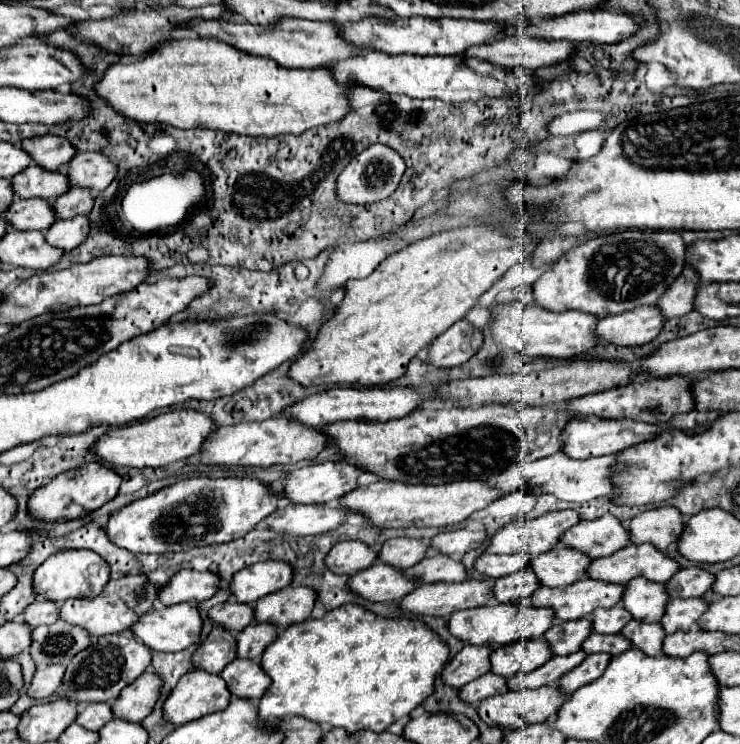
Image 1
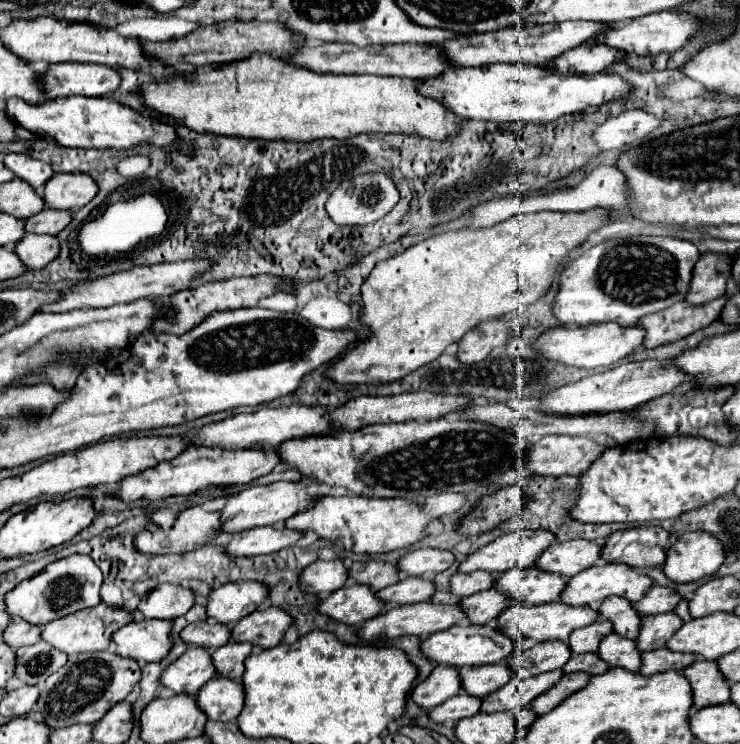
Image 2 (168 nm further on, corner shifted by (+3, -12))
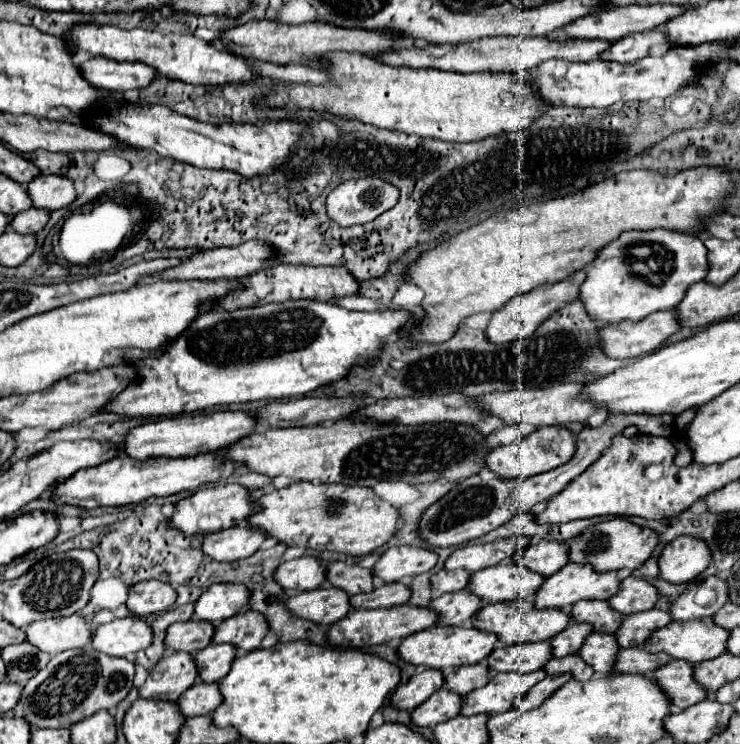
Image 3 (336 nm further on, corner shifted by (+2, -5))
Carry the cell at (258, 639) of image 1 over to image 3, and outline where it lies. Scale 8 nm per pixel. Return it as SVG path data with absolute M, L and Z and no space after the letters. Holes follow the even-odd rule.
M209 645L203 651L195 653L193 661L199 669L199 679L203 683L219 683L227 669L231 669L231 661L235 659L233 645Z

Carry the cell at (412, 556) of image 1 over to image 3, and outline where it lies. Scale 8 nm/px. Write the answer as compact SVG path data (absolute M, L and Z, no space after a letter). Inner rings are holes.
M333 561L327 563L327 583L343 589L349 595L357 593L369 593L373 585L373 573L371 569L363 569L359 565L349 565L345 561Z

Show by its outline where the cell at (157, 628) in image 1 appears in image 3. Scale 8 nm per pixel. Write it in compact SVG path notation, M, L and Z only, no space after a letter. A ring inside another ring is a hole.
M129 615L125 619L113 619L95 629L91 645L95 651L101 651L111 657L127 657L151 645L153 633L149 623L141 617Z

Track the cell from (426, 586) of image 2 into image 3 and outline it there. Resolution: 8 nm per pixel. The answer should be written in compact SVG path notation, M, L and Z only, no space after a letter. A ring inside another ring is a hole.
M385 583L371 593L359 593L351 597L351 609L381 609L381 607L395 607L409 601L409 587L403 583Z

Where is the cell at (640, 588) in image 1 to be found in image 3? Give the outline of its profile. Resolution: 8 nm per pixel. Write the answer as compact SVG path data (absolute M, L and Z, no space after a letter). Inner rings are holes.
M579 601L569 613L573 623L589 623L595 633L615 633L623 617L607 609L607 601Z

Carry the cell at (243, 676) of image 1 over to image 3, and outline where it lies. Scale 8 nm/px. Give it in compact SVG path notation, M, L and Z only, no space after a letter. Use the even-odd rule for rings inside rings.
M195 683L189 687L179 699L177 707L183 717L197 717L197 715L211 715L223 697L219 697L217 683Z

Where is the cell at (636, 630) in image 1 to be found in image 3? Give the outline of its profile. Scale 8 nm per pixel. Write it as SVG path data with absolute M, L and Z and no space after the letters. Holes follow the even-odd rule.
M589 633L583 645L579 647L577 655L593 667L595 677L609 675L611 665L615 665L615 653L619 651L619 645L613 635L601 635L601 633Z

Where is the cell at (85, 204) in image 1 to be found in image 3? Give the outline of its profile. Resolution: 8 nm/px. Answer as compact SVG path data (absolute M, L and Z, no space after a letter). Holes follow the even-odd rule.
M31 207L31 209L23 211L23 213L17 213L17 215L11 219L9 227L11 227L15 233L29 235L29 233L41 231L41 229L45 227L47 219L49 219L49 213L47 213L47 211L41 211L41 209Z

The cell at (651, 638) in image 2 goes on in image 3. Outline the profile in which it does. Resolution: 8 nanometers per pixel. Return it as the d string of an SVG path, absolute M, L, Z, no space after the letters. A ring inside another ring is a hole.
M659 609L633 613L631 617L623 619L621 627L615 631L615 639L619 647L639 647L655 629L661 629L669 621L671 621L669 613Z

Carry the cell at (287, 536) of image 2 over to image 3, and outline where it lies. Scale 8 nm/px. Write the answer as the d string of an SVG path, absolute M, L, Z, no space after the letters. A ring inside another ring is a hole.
M239 525L239 527L207 533L201 549L205 555L209 555L215 561L231 563L231 561L239 561L253 555L263 543L263 539L265 539L263 533L259 533L257 529Z

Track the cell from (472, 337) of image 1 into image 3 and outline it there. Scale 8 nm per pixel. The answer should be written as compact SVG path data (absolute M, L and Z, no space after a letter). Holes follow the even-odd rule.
M577 271L573 275L569 275L567 279L563 281L557 281L557 283L545 283L545 285L539 285L535 287L533 291L527 291L515 299L511 299L507 305L503 305L495 315L493 319L489 321L485 333L489 337L489 341L493 343L507 343L507 341L515 341L515 339L523 339L523 337L529 337L533 335L533 331L543 323L547 321L555 311L559 311L561 307L573 303L575 299L579 299L579 287L581 283L585 281L585 271Z

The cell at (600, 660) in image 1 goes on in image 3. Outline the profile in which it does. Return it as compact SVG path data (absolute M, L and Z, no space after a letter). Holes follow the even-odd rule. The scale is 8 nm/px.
M565 673L565 675L547 675L543 681L539 681L535 687L531 687L525 695L521 695L517 699L517 709L519 711L531 711L531 709L539 707L549 695L553 695L569 679L571 679L569 673Z

